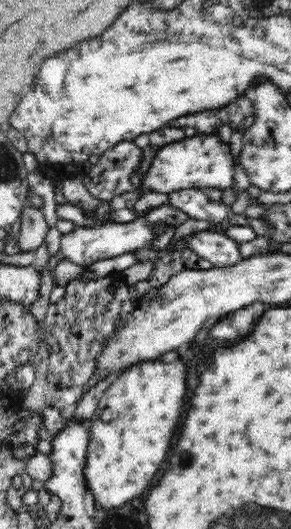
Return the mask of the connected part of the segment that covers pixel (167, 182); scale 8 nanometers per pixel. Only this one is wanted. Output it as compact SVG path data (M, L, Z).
M198 133L158 148L153 156L147 172L140 179L139 195L144 193L175 193L179 190L196 188L234 189L235 180L233 157L228 145L222 144L217 135Z

